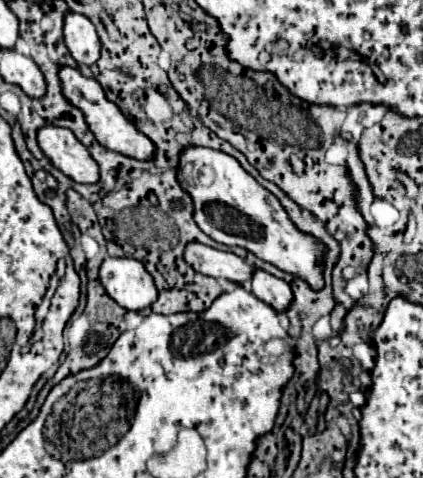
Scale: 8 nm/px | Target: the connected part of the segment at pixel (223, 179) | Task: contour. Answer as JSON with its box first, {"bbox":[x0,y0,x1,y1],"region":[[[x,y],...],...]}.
{"bbox":[178,147,328,291],"region":[[[190,147],[180,155],[178,179],[192,195],[196,225],[208,237],[254,253],[274,267],[306,281],[314,291],[324,289],[324,257],[328,253],[324,243],[308,233],[302,233],[290,221],[278,197],[246,173],[234,157],[206,147]]]}

